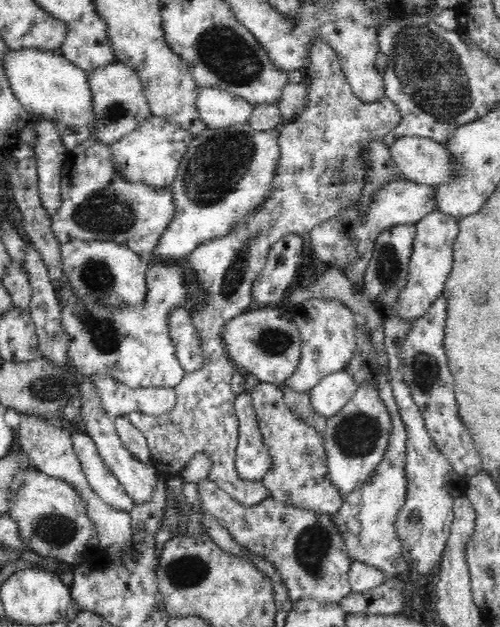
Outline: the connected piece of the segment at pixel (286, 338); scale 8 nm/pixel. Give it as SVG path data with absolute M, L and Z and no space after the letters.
M263 306L226 320L221 341L231 363L246 374L253 374L260 383L281 385L294 372L300 356L300 333L289 311Z

